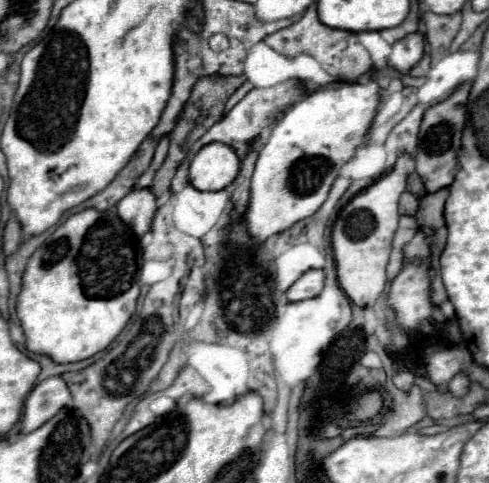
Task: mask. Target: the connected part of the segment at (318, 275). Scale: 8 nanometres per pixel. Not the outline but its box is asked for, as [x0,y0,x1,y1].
[286,269,324,301]

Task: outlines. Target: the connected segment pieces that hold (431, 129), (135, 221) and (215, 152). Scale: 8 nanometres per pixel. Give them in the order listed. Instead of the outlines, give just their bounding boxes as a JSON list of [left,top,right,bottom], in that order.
[[416,81,472,193],[118,189,156,237],[190,143,240,191]]

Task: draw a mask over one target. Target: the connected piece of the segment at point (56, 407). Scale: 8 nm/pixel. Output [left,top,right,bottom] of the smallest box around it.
[22,377,72,433]

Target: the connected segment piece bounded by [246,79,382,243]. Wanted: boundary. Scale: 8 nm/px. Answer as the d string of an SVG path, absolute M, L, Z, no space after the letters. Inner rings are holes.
M376 79L362 83L340 83L340 87L320 87L288 107L284 115L272 125L266 143L258 153L250 187L250 203L246 211L248 231L258 243L266 241L274 233L292 227L300 219L314 215L322 207L340 169L356 155L362 145L366 145L372 121L380 105L380 91L382 87Z

